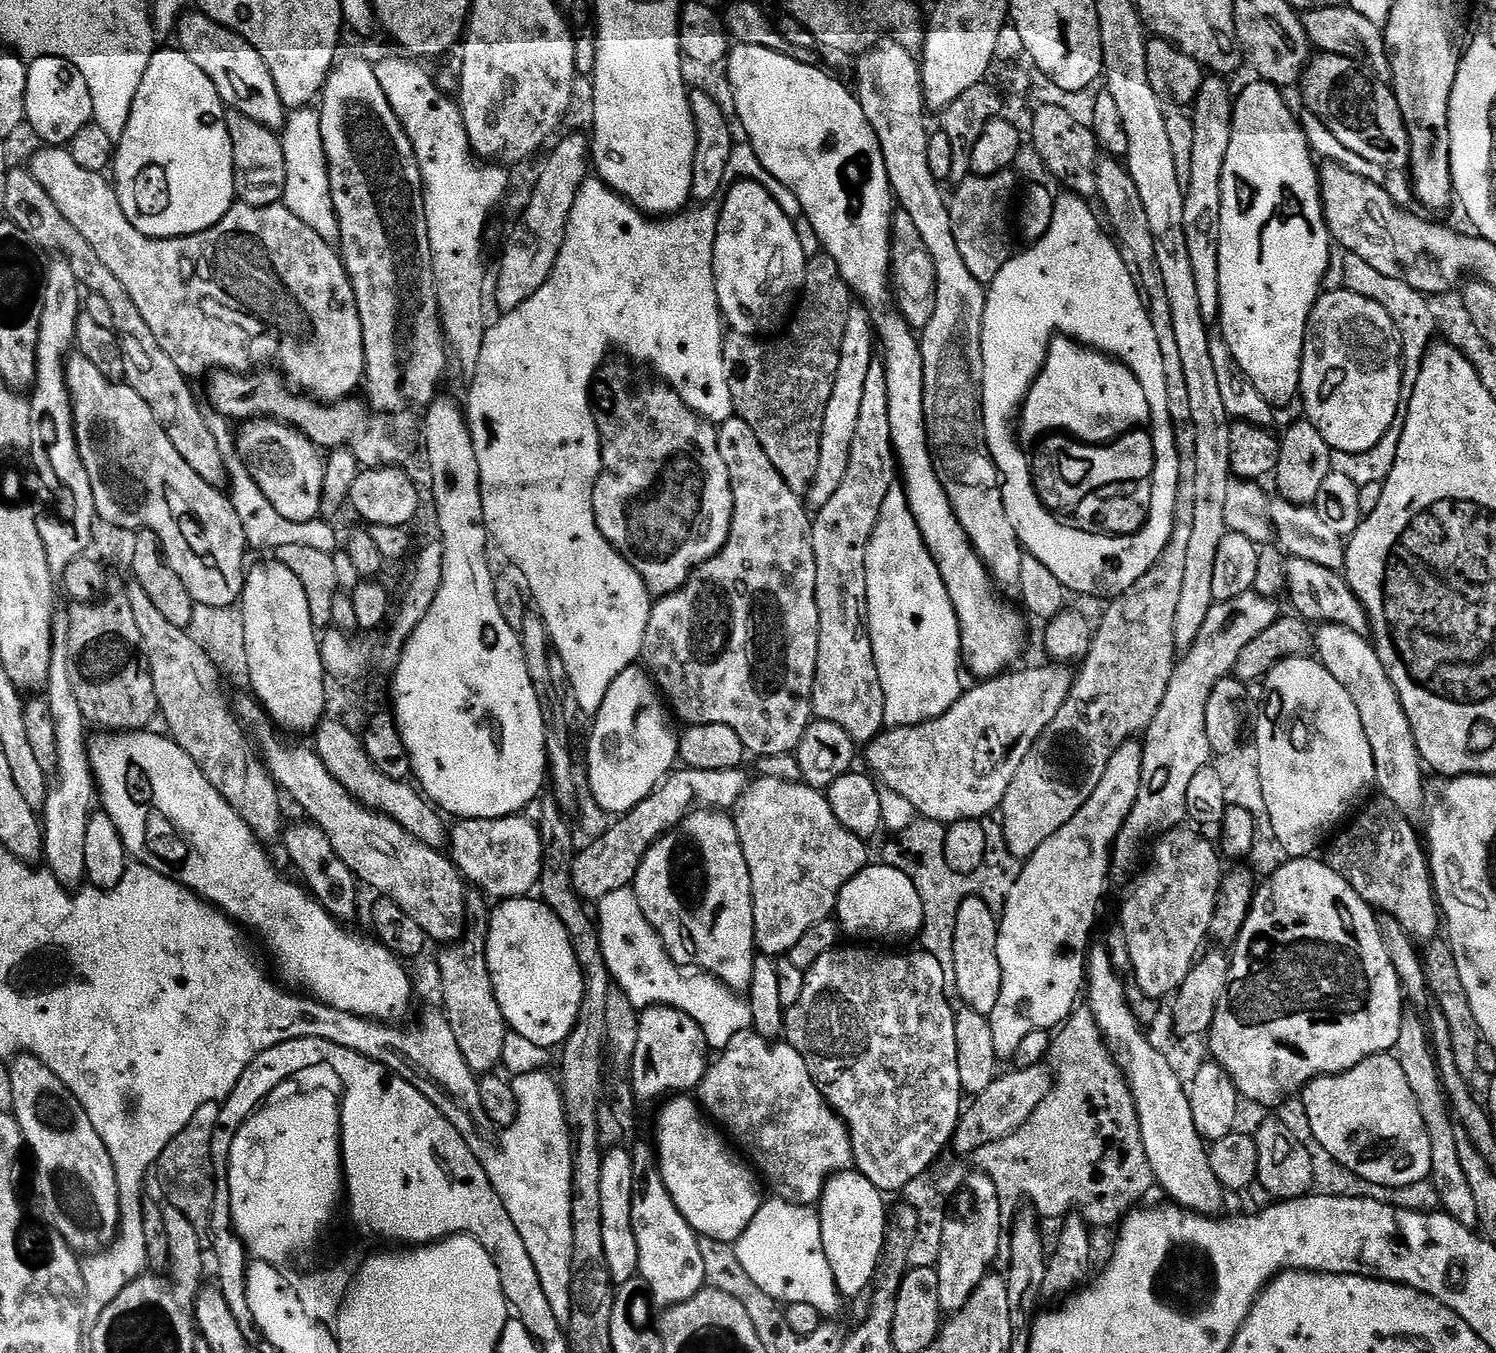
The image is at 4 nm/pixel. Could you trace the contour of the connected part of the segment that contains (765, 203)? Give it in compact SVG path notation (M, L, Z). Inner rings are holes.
M741 178L729 188L722 196L724 204L719 205L720 217L712 251L712 273L720 303L720 315L731 331L759 337L771 333L768 332L771 328L779 329L793 311L794 297L801 291L805 281L804 244L796 233L794 220L783 212L759 179Z

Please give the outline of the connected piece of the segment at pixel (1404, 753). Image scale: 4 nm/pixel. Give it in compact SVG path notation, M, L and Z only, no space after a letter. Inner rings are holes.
M1320 624L1314 632L1314 652L1324 668L1346 686L1346 694L1358 706L1358 718L1362 718L1362 730L1366 730L1366 742L1370 742L1374 754L1375 787L1380 788L1379 795L1394 802L1405 816L1415 817L1415 812L1417 815L1424 806L1425 769L1393 677L1386 674L1373 641L1337 624Z

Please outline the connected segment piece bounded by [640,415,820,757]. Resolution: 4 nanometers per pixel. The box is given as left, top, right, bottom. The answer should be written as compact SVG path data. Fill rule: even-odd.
M733 415L731 420L719 425L716 445L726 464L728 481L732 484L732 524L728 530L728 537L724 542L724 547L715 556L704 560L698 567L692 569L688 581L681 588L677 588L675 592L661 595L653 603L646 622L646 634L640 651L642 664L650 673L657 689L662 693L667 707L675 715L677 712L685 720L683 722L685 725L721 724L722 726L730 726L730 730L734 730L734 734L738 734L738 738L742 738L745 749L749 753L756 752L757 757L773 756L783 752L795 753L802 734L814 716L812 687L816 677L816 658L818 656L818 638L820 637L818 602L816 601L816 559L810 535L810 512L798 493L790 490L790 486L786 486L782 474L778 474L778 470L774 470L770 458L766 458L766 452L762 450L758 438L754 434L754 430L742 417Z

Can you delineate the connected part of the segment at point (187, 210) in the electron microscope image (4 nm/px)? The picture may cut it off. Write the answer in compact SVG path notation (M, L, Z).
M163 47L153 51L152 57L149 58L146 70L142 74L142 82L138 86L138 90L132 99L132 109L128 115L128 121L123 132L119 133L118 143L114 148L114 168L116 166L114 187L116 189L116 197L122 206L122 210L126 214L126 218L142 234L158 237L188 236L192 232L200 232L203 228L208 228L210 225L215 224L216 221L221 220L229 208L232 207L238 196L236 190L236 168L232 165L232 143L230 142L230 136L228 134L226 105L224 101L220 99L214 82L209 76L202 74L202 70L198 70L198 66L194 66L191 58L179 47L162 48Z

